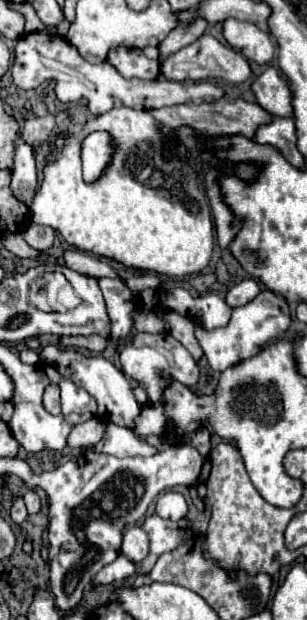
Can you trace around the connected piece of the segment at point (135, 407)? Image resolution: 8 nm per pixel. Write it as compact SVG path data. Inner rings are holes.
M55 345L43 347L43 351L41 351L41 361L49 363L49 365L55 365L61 375L65 375L67 379L71 379L71 381L77 383L79 387L83 387L87 393L91 393L91 395L97 399L99 417L101 417L103 421L111 421L111 423L115 423L115 425L135 429L135 421L137 421L137 417L141 415L143 405L135 399L129 379L127 379L127 377L123 375L123 371L117 369L111 361L107 361L107 359L101 357L101 355L85 355L85 353L73 351L73 349L59 351L59 347L55 347Z

